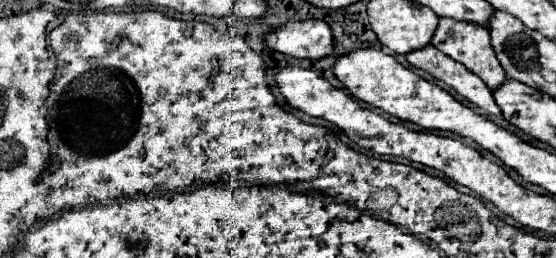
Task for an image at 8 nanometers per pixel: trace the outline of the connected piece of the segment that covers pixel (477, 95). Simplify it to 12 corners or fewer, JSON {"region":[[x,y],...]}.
{"region":[[434,46],[406,56],[488,116],[502,116],[492,90]]}

